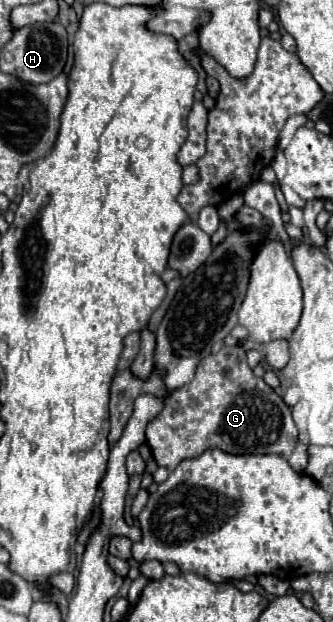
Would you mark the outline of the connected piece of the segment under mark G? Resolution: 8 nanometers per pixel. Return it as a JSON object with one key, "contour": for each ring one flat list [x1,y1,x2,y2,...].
{"contour":[[224,346,216,354,200,360,194,380,178,390,164,386,164,370,154,368,148,378,138,378,130,370,116,372,110,386,110,446,124,430,124,406,132,406,140,394,152,394,164,400,162,412,146,426,146,446,152,450,158,466,170,472,188,458,198,458,206,450,218,448,228,454,266,454,276,452,288,458,296,446,296,426,290,408,246,364,246,350]]}

